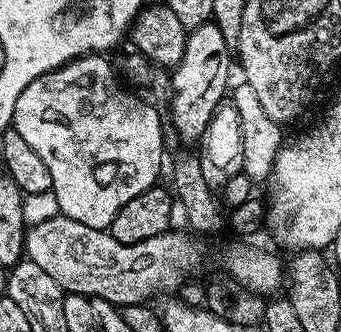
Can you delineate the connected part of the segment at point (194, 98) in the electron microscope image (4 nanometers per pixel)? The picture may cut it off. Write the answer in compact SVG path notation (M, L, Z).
M208 23L198 25L197 28L188 32L185 55L181 63L169 73L171 77L171 125L181 140L202 142L205 127L209 127L209 119L213 119L213 111L228 96L229 86L232 84L231 61L233 65L233 45L225 39L225 35L221 35L221 27Z

